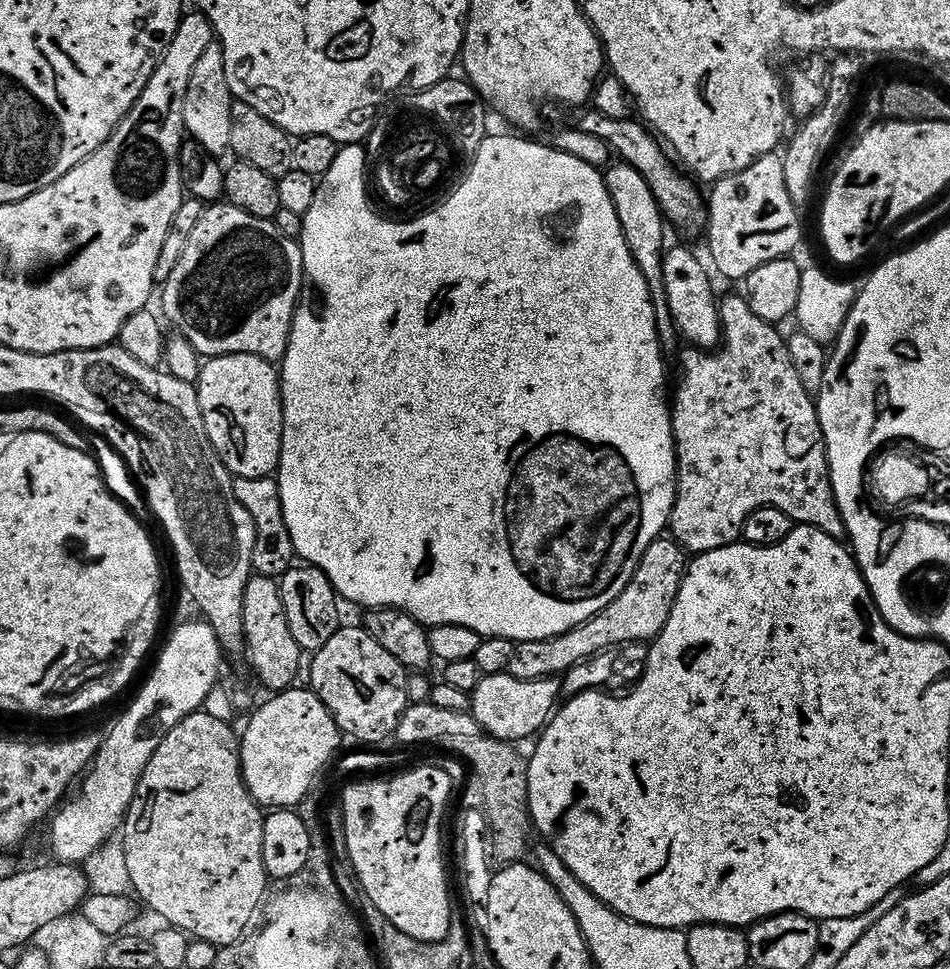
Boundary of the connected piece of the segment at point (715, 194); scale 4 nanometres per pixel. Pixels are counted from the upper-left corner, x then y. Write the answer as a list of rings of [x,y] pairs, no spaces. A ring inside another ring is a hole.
[[[773,150],[762,154],[754,162],[750,162],[750,166],[746,166],[742,170],[738,170],[734,174],[724,176],[720,180],[715,181],[711,185],[712,193],[706,196],[706,206],[708,202],[708,237],[706,243],[710,251],[714,254],[715,263],[718,265],[718,270],[724,276],[727,276],[729,281],[743,281],[746,274],[750,274],[750,270],[755,270],[758,266],[762,266],[762,262],[770,262],[779,256],[786,256],[795,253],[796,243],[800,240],[800,216],[801,213],[794,206],[794,202],[790,202],[790,194],[786,194],[786,174],[784,173],[784,158],[779,151]]]

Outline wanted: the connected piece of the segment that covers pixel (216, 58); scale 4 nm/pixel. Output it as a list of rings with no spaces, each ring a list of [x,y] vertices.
[[[219,43],[206,46],[202,58],[194,62],[190,82],[186,86],[184,103],[184,130],[189,137],[197,140],[199,147],[209,154],[221,154],[229,151],[230,126],[234,115],[234,97],[230,86],[226,86],[226,70],[222,62],[222,50]]]

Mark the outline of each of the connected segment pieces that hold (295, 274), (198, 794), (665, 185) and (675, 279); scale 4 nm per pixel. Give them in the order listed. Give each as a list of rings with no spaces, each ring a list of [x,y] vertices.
[[[212,202],[205,207],[203,214],[198,218],[198,223],[194,225],[194,230],[190,230],[190,238],[186,238],[186,246],[182,246],[182,254],[174,265],[174,270],[170,270],[170,278],[166,278],[166,282],[159,289],[158,300],[160,296],[160,304],[164,307],[163,319],[169,325],[172,323],[176,327],[175,331],[187,339],[193,350],[201,357],[241,352],[242,354],[258,354],[263,360],[279,362],[284,358],[284,351],[292,329],[292,319],[296,313],[296,306],[300,302],[300,293],[304,285],[302,250],[293,237],[282,234],[282,230],[278,230],[278,226],[271,219],[263,220],[254,214],[246,214],[246,210],[227,202]]]
[[[203,710],[194,711],[181,718],[162,738],[162,742],[146,762],[132,795],[132,805],[129,806],[128,813],[124,815],[122,821],[122,833],[124,832],[122,841],[126,852],[127,873],[132,884],[131,891],[138,897],[139,903],[147,910],[162,914],[171,927],[182,929],[189,937],[205,940],[217,946],[230,944],[243,934],[250,914],[258,906],[265,888],[270,883],[268,871],[262,862],[262,826],[265,813],[244,787],[244,779],[240,773],[240,742],[237,729],[232,729],[232,726],[229,721],[214,718],[209,712]]]
[[[595,110],[584,111],[588,112],[574,120],[575,127],[602,138],[623,163],[634,166],[634,170],[646,178],[646,186],[650,186],[650,194],[654,194],[660,212],[667,221],[684,222],[695,216],[696,208],[702,202],[702,194],[700,196],[696,188],[697,183],[673,160],[661,137],[645,127],[639,119],[606,118],[606,114]]]
[[[669,247],[665,251],[662,278],[666,281],[666,302],[670,302],[670,314],[681,337],[701,350],[715,349],[722,339],[718,296],[712,291],[711,278],[697,263],[691,247]]]

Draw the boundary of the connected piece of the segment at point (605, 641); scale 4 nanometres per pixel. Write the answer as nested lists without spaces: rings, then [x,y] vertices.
[[[657,538],[650,542],[630,582],[626,582],[622,594],[618,594],[614,602],[606,602],[606,606],[602,606],[598,614],[562,634],[550,636],[546,640],[521,640],[514,643],[514,654],[510,657],[508,673],[514,678],[527,680],[541,680],[547,676],[559,677],[578,661],[588,660],[594,654],[605,652],[613,646],[629,644],[635,640],[655,640],[662,626],[666,626],[666,618],[670,618],[670,606],[674,606],[678,586],[689,563],[689,553],[685,552],[677,540]]]

